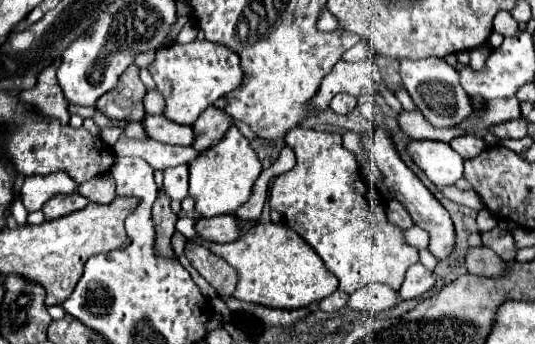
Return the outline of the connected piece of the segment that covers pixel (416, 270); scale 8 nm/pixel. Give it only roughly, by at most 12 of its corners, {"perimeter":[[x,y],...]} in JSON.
{"perimeter":[[413,264],[399,288],[401,300],[419,298],[435,284],[433,272]]}

